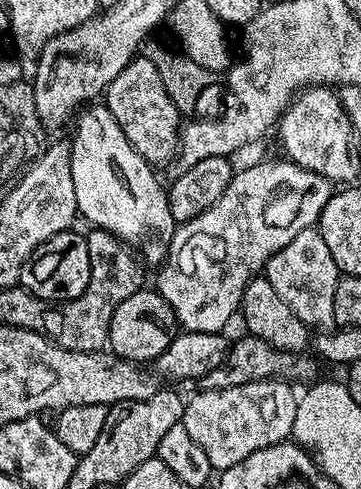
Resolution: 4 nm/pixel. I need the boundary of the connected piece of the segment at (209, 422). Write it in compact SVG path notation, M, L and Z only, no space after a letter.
M279 379L271 381L254 381L252 383L242 383L238 387L226 387L225 389L209 389L207 391L196 391L191 398L187 398L184 406L183 424L186 431L206 451L206 459L210 459L213 470L223 471L242 463L254 451L262 451L262 447L279 445L282 441L287 441L292 436L294 427L294 411L298 400L298 393L289 382Z

